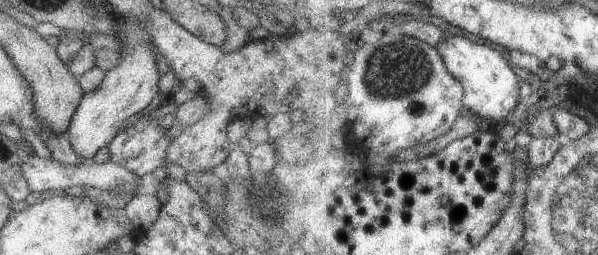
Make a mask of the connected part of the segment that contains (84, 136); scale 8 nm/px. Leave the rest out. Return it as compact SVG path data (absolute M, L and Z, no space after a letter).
M118 18L118 22L121 26L118 35L118 38L121 40L121 58L119 58L119 64L115 68L104 72L104 77L99 82L97 88L93 88L93 90L89 90L83 94L77 108L75 108L75 112L73 112L73 116L69 120L69 126L67 126L66 133L71 150L81 160L93 158L95 152L111 142L111 139L117 134L125 119L142 111L145 106L150 104L153 98L160 97L158 80L162 72L155 66L158 59L151 54L152 44L145 38L145 30L135 20L129 20L129 18Z

